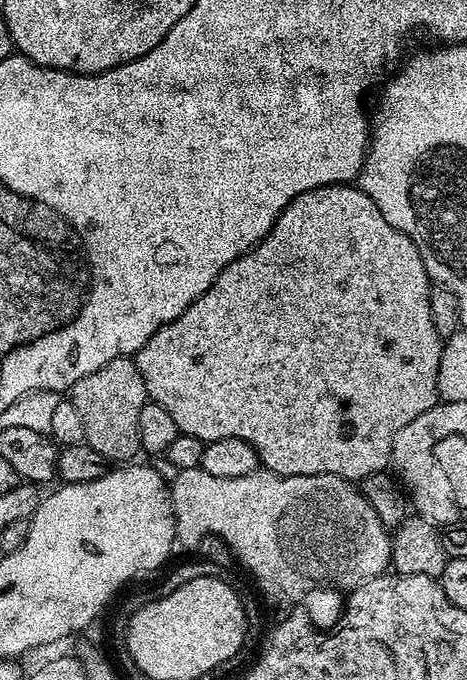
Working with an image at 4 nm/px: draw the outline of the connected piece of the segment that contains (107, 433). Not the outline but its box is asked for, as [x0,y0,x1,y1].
[70,356,149,462]

